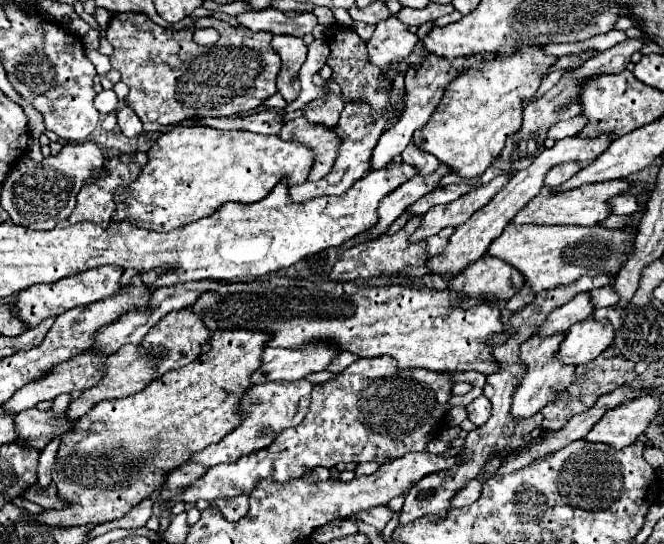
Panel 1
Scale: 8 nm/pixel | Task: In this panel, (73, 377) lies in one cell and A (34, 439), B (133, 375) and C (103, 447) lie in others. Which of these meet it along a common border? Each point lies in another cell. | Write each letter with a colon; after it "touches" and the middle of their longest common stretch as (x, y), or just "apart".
A: touches (24, 410)
B: touches (100, 379)
C: apart

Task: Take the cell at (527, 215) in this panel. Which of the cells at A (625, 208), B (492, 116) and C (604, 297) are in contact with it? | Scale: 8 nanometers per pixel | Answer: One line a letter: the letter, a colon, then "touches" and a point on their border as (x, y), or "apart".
A: touches (611, 198)
B: apart
C: apart

